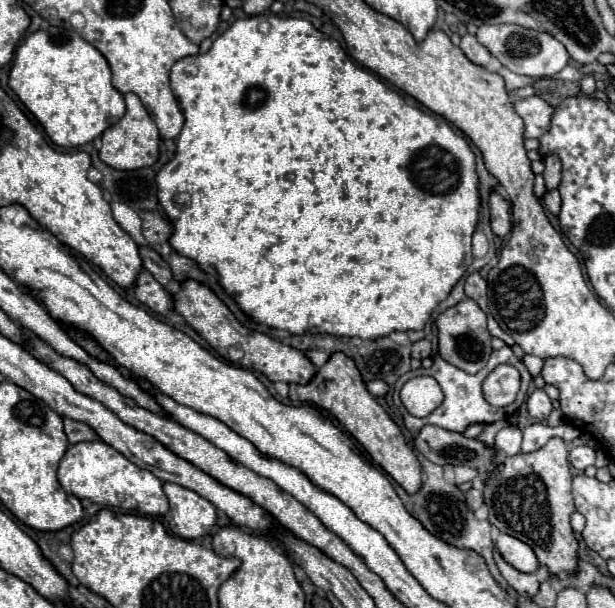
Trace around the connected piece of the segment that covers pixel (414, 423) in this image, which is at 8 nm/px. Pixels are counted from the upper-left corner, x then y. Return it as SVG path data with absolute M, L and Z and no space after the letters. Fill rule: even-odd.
M504 345L504 347L502 347L502 349L498 349L498 351L492 351L492 357L490 357L488 365L486 365L482 371L474 373L474 375L470 375L470 373L466 373L466 371L462 371L462 369L454 367L452 363L446 363L440 355L436 355L436 357L434 357L434 365L432 365L430 369L420 369L420 373L424 373L424 375L432 375L432 377L440 383L440 387L442 387L442 391L444 391L444 401L442 401L442 405L440 405L434 413L430 413L428 417L424 417L424 419L412 417L412 415L404 409L404 405L400 403L398 389L400 389L400 385L402 385L404 381L408 381L412 375L416 375L416 371L406 373L406 375L404 375L404 377L396 383L394 403L396 403L396 407L400 409L400 413L402 413L402 417L404 417L404 423L406 423L406 429L408 429L412 435L418 435L418 431L420 431L424 425L428 425L428 423L438 425L438 427L448 429L448 431L464 433L464 429L466 429L468 425L474 425L474 423L484 423L484 425L486 425L486 423L494 423L494 421L500 421L500 419L508 419L508 417L510 417L512 413L516 413L516 411L520 409L520 405L524 403L526 393L528 393L528 385L530 385L530 381L532 381L532 375L526 371L526 367L522 365L522 361L514 355L514 351L512 351L508 345ZM500 363L510 363L510 365L514 365L514 367L520 371L520 375L522 375L522 385L520 385L518 397L516 397L516 401L514 401L514 403L510 403L508 407L492 407L492 405L488 405L488 403L486 403L486 399L482 397L482 381L484 381L484 379L486 379L486 375L488 375L488 373L490 373L496 365L500 365Z

